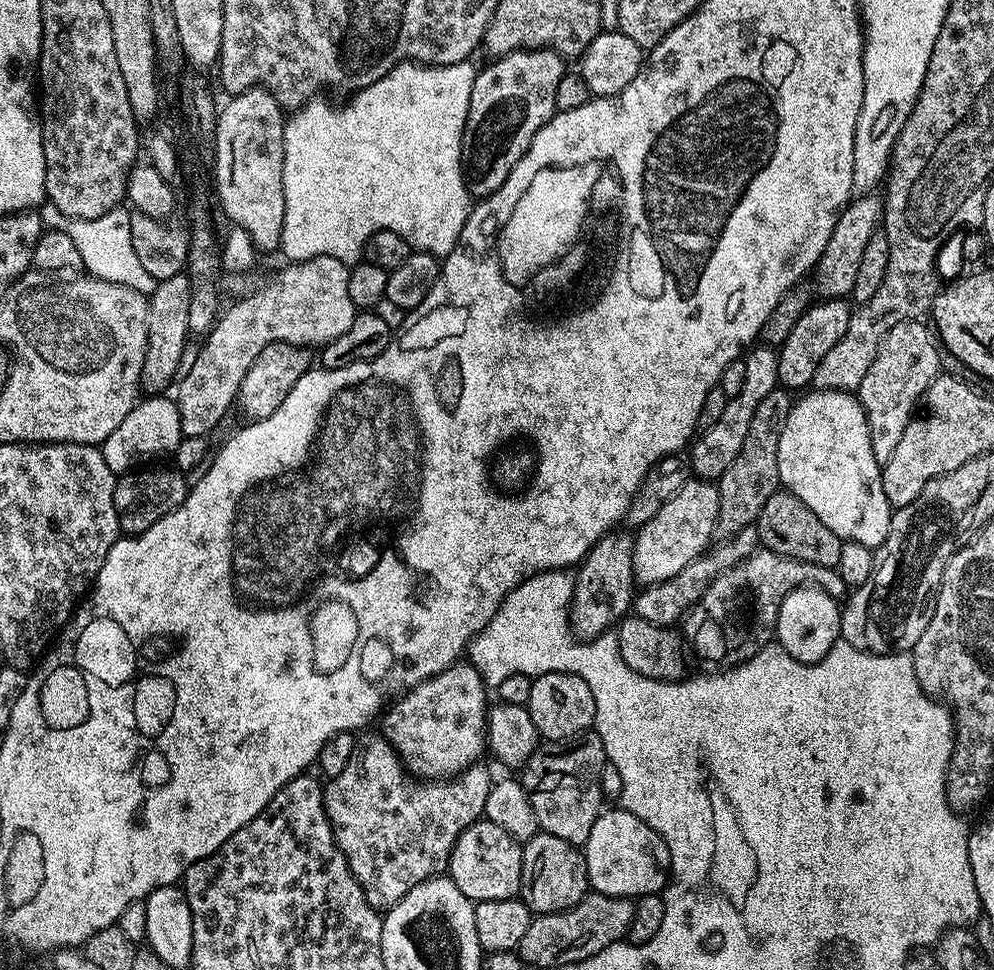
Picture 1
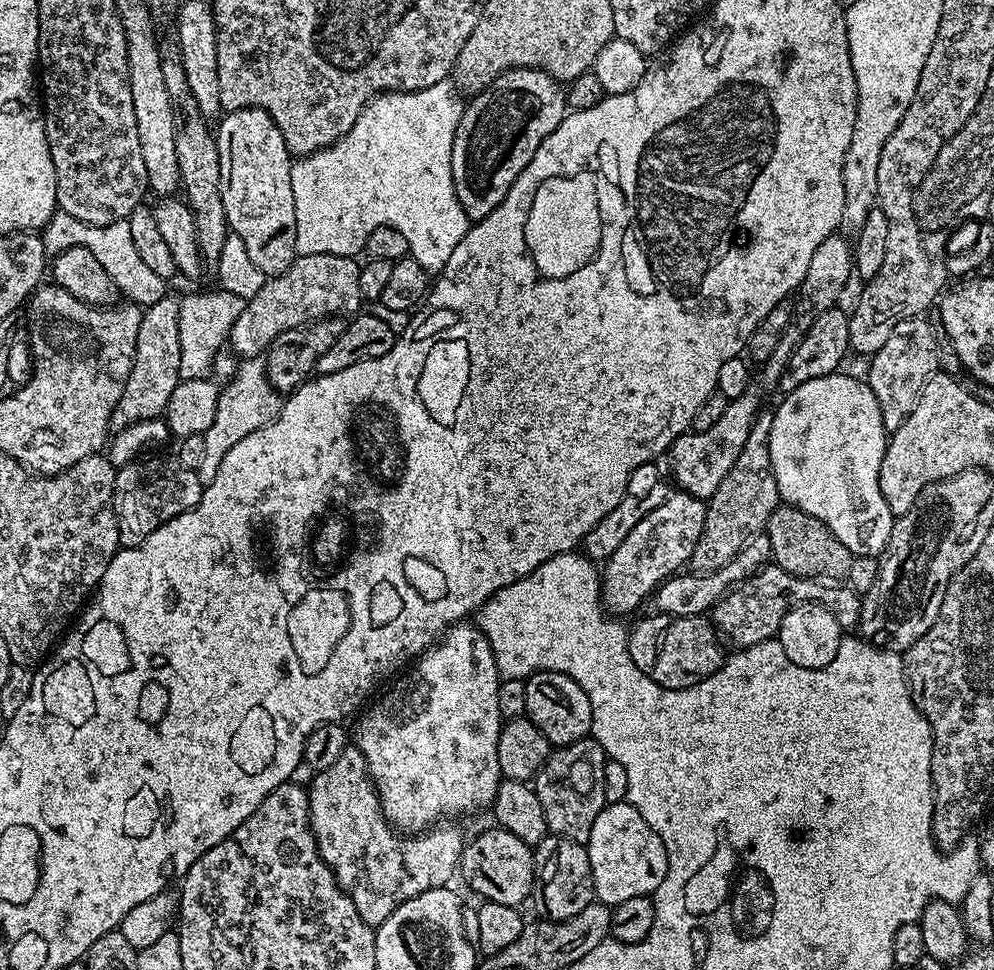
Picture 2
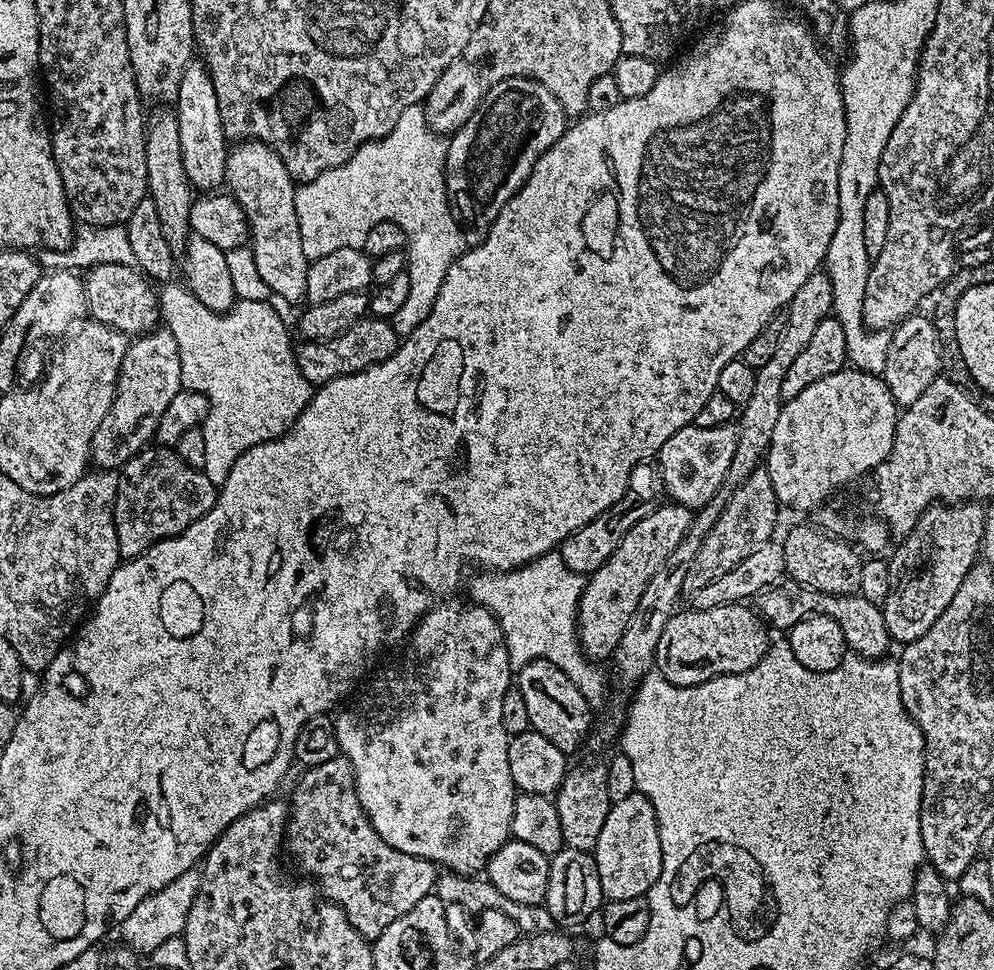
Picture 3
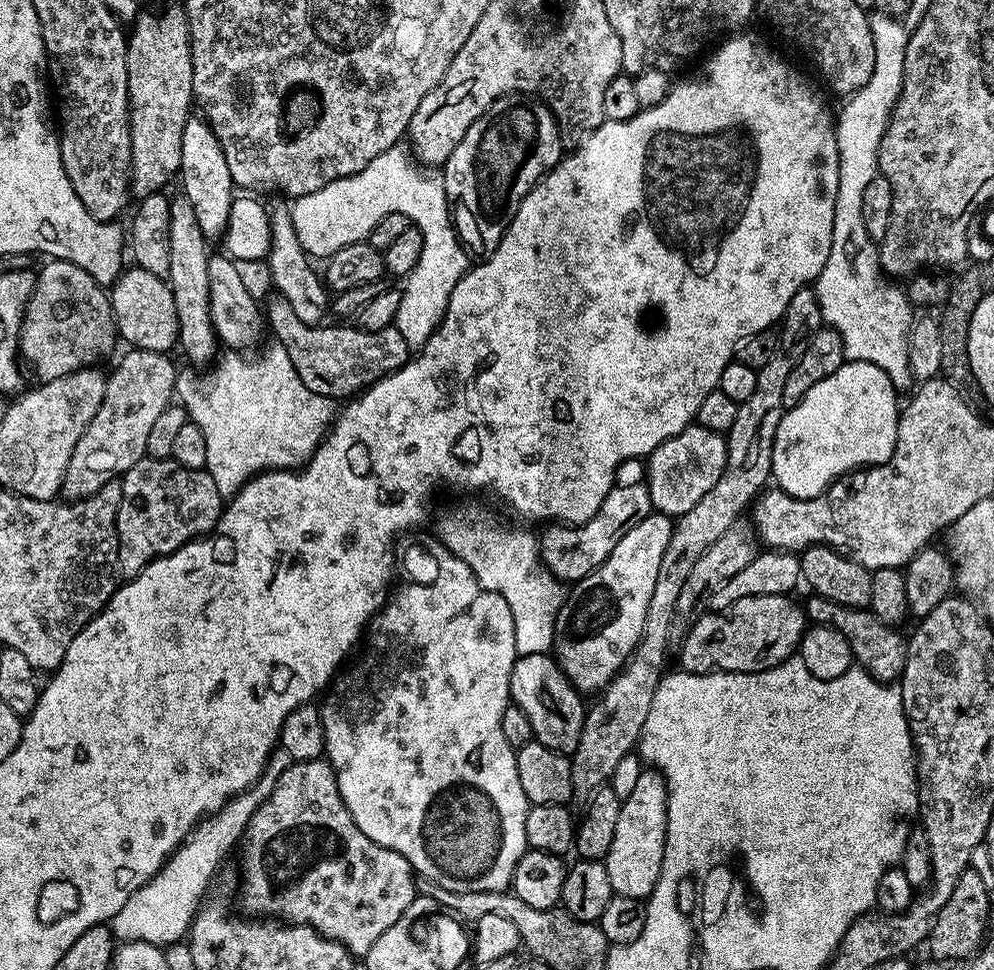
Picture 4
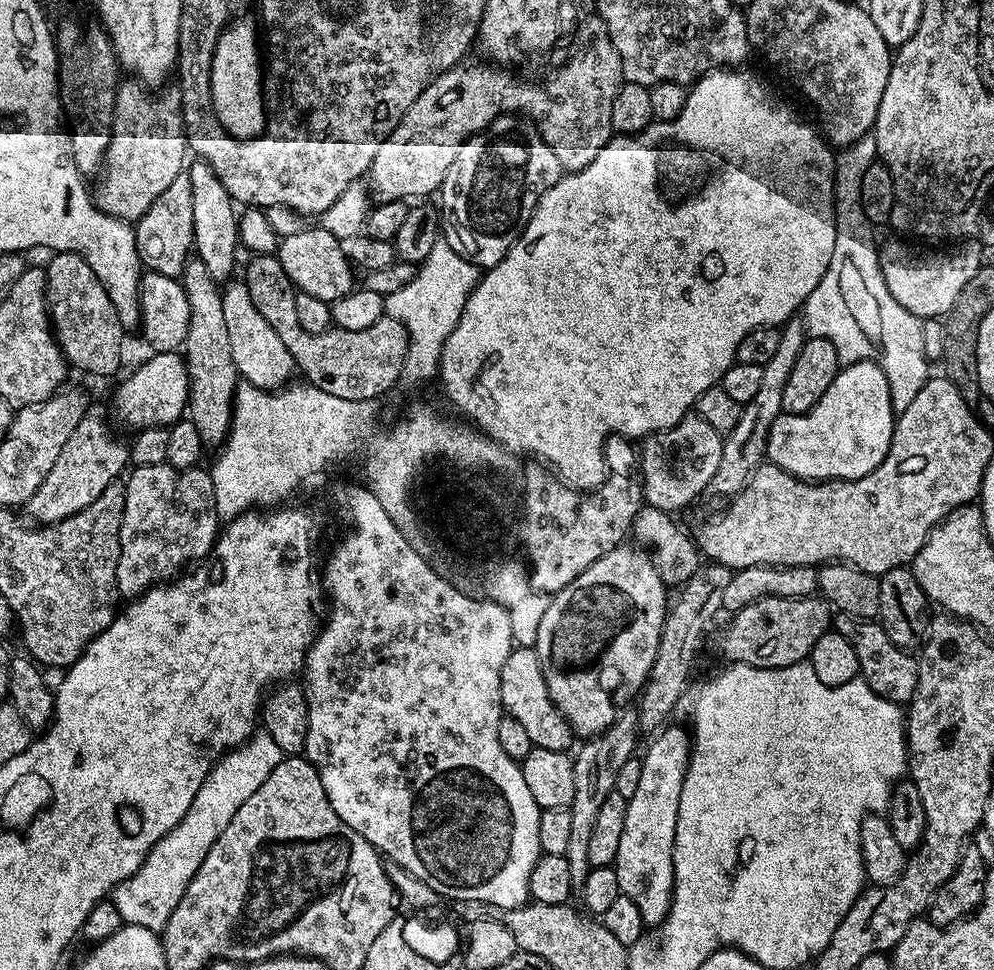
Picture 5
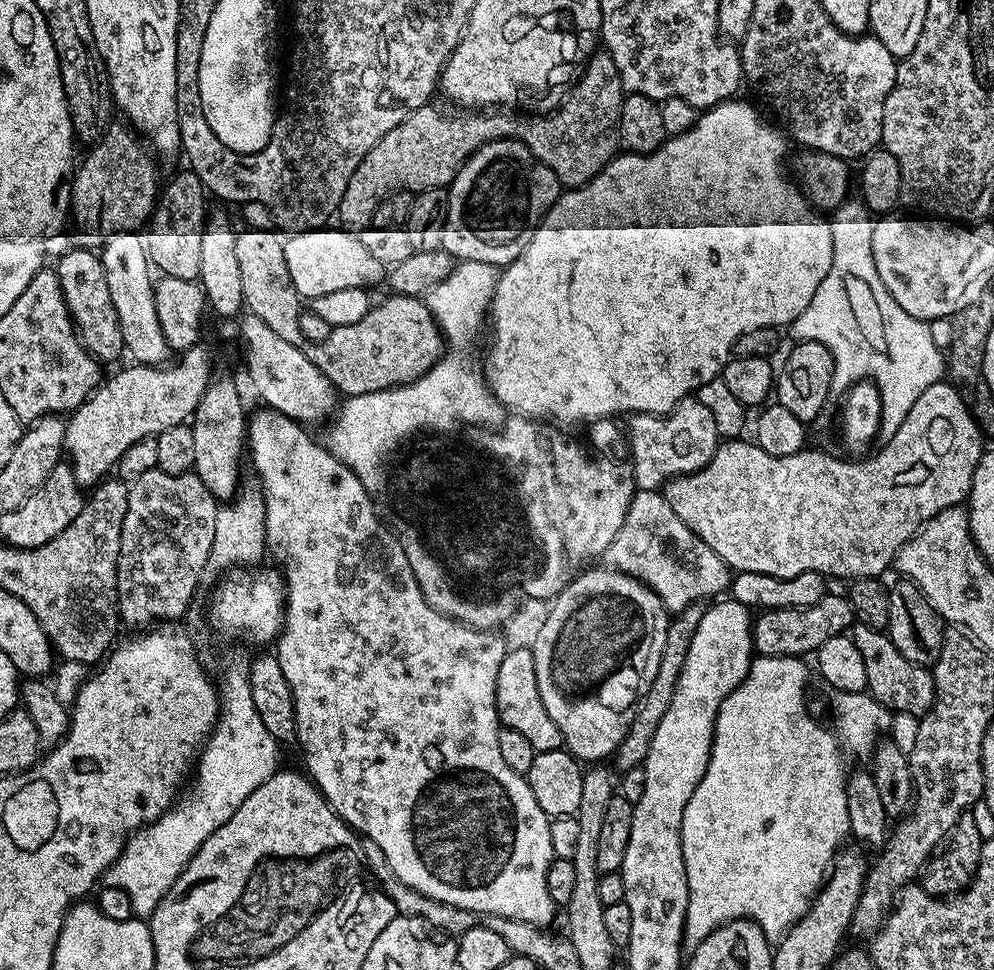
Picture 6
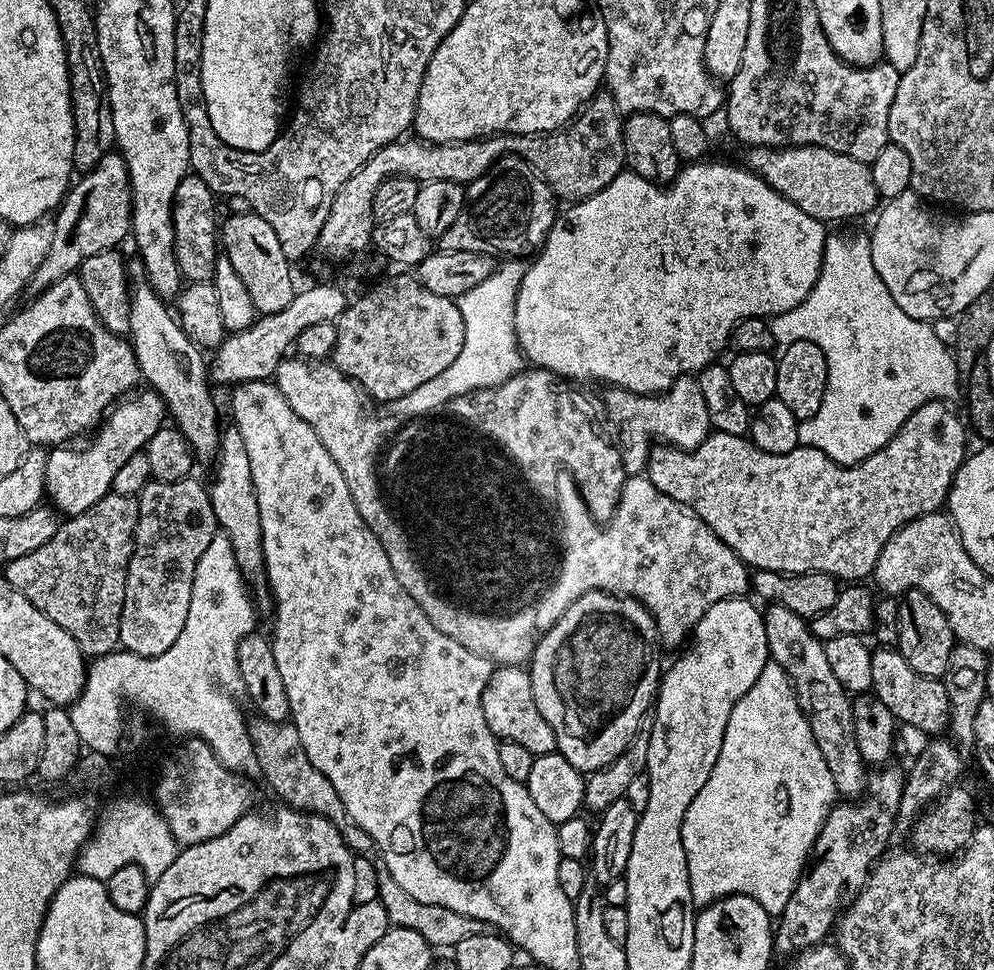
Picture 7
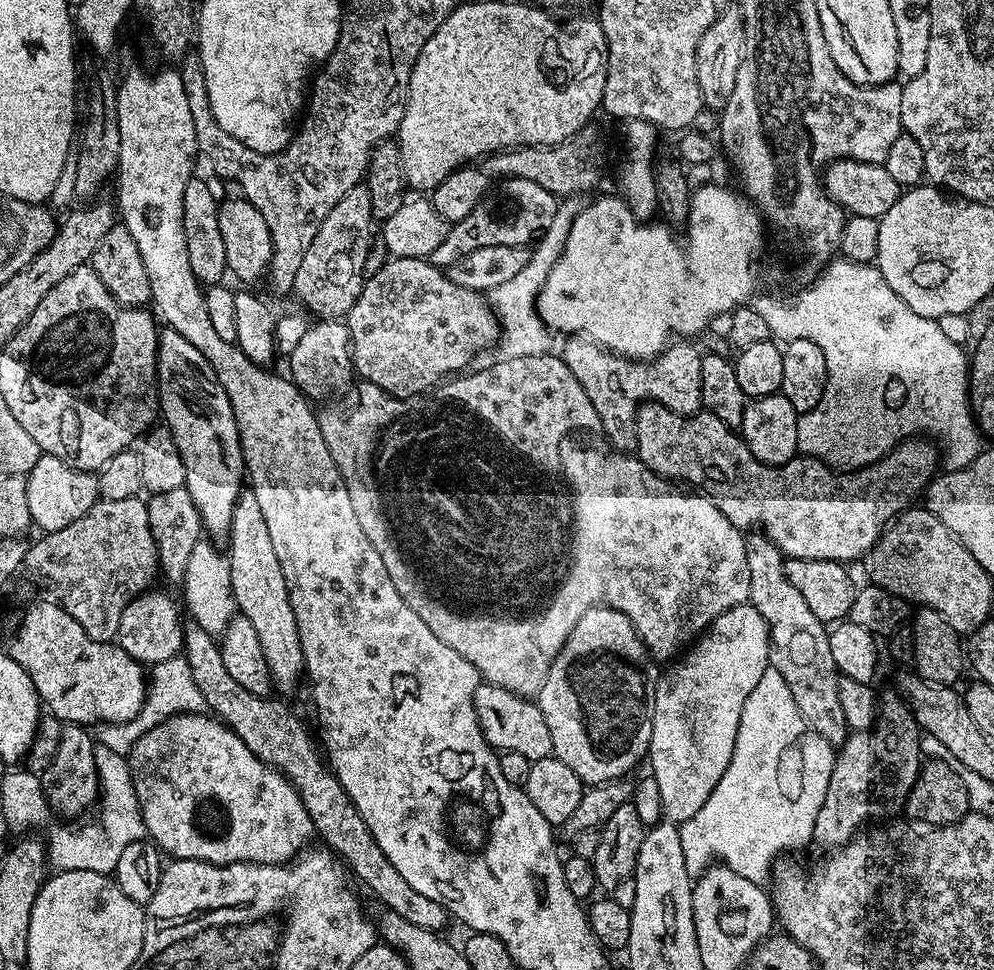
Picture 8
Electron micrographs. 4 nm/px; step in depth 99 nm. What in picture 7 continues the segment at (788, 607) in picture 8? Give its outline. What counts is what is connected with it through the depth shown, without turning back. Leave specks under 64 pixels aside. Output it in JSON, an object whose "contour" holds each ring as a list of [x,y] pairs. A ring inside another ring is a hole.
{"contour":[[[781,604],[767,605],[764,625],[768,655],[775,664],[782,666],[782,670],[792,681],[792,687],[796,690],[796,701],[808,719],[814,742],[818,742],[818,750],[822,750],[822,758],[826,758],[826,770],[830,770],[834,778],[837,793],[844,798],[863,793],[869,773],[866,771],[862,753],[858,750],[858,738],[854,734],[853,697],[830,671],[823,643],[813,634],[805,617],[794,614],[794,610],[788,610]]]}

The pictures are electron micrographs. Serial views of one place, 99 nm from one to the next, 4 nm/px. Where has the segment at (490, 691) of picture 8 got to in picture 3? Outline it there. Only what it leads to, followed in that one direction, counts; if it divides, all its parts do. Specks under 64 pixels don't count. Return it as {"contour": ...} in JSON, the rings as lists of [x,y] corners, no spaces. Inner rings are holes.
{"contour":[[[531,660],[518,669],[518,686],[526,702],[526,711],[530,713],[531,731],[542,734],[542,738],[550,738],[550,742],[566,754],[572,754],[583,740],[589,739],[594,724],[593,709],[588,700],[582,698],[582,690],[578,690],[578,686],[558,670],[558,666],[548,660]]]}

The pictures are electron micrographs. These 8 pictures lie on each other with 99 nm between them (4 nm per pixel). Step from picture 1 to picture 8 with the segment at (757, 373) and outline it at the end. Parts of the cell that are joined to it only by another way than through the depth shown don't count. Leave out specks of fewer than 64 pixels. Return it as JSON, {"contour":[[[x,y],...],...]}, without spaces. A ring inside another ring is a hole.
{"contour":[[[576,334],[564,344],[562,357],[566,366],[578,382],[582,384],[582,389],[586,390],[587,397],[590,398],[591,405],[598,412],[601,419],[603,435],[608,435],[608,440],[613,444],[613,449],[621,453],[628,454],[635,449],[636,438],[634,435],[634,417],[637,408],[645,402],[661,404],[670,410],[674,410],[679,416],[694,416],[702,408],[702,362],[700,361],[701,349],[695,348],[692,342],[672,342],[668,347],[656,357],[655,360],[641,362],[639,360],[629,360],[627,356],[618,356],[614,352],[609,352],[606,348],[601,348],[594,340],[589,340],[583,335]]]}

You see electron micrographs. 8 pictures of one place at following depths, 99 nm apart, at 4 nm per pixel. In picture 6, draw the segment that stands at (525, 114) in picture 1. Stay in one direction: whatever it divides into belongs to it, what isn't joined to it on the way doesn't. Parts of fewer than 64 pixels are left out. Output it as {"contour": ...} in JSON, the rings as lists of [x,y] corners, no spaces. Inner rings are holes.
{"contour":[[[495,140],[494,142],[490,142],[478,149],[460,167],[458,174],[446,189],[446,211],[444,213],[444,229],[440,231],[440,246],[444,251],[452,255],[453,261],[456,262],[469,260],[470,262],[486,262],[487,264],[495,264],[497,266],[513,264],[522,254],[522,250],[526,250],[530,238],[536,232],[536,227],[538,227],[540,221],[544,218],[544,213],[548,211],[549,207],[560,195],[562,195],[562,185],[554,174],[554,170],[550,170],[550,166],[538,162],[538,158],[534,158],[534,154],[530,154],[530,150],[526,150],[526,146],[522,142],[518,142],[517,140]]]}

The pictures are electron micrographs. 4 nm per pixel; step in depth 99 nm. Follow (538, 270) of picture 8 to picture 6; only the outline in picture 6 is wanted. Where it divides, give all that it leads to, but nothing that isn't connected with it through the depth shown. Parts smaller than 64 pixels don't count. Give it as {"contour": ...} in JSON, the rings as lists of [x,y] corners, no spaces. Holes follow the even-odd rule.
{"contour":[[[462,260],[453,267],[445,280],[438,282],[438,286],[428,289],[428,309],[449,341],[472,340],[483,324],[485,327],[486,317],[492,307],[492,295],[500,281],[500,273],[501,269],[495,264]],[[445,354],[436,361],[436,365],[429,372],[422,373],[410,384],[397,384],[395,388],[387,388],[381,392],[347,397],[331,417],[327,425],[328,433],[322,436],[322,443],[328,453],[343,462],[353,475],[359,480],[367,481],[373,456],[386,453],[398,442],[422,431],[423,428],[452,428],[455,424],[472,424],[474,428],[498,430],[504,425],[505,419],[506,409],[492,395],[492,389],[488,387],[485,377],[481,373],[479,376],[474,369],[467,368],[458,357]]]}

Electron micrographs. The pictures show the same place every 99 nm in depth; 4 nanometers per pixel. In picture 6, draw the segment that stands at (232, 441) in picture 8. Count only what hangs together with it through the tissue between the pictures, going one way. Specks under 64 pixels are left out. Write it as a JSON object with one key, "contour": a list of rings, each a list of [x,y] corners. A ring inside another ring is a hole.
{"contour":[[[125,232],[109,239],[102,248],[102,259],[106,270],[106,284],[110,286],[110,298],[118,314],[118,326],[122,326],[122,338],[127,355],[137,364],[160,366],[170,356],[166,334],[158,322],[158,309],[154,306],[153,265],[148,259],[148,245],[140,232]]]}

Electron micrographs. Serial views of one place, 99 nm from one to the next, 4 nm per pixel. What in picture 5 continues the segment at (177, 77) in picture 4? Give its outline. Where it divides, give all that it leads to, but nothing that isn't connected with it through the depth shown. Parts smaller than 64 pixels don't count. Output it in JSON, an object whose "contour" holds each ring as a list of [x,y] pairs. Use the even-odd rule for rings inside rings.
{"contour":[[[135,78],[121,79],[116,85],[112,137],[95,177],[96,188],[94,184],[96,206],[108,216],[129,222],[140,220],[154,198],[185,171],[184,155],[189,155],[190,149],[180,113],[180,89],[168,87],[149,90]]]}

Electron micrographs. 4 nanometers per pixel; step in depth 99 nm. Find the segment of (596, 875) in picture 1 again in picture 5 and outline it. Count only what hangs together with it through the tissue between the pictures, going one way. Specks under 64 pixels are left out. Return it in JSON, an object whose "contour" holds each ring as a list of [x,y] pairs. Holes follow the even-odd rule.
{"contour":[[[665,727],[649,746],[648,753],[643,753],[642,775],[634,789],[634,798],[626,806],[626,827],[622,830],[622,843],[614,865],[622,895],[638,906],[648,926],[663,924],[672,909],[678,798],[682,798],[682,782],[690,755],[689,733],[672,727]]]}

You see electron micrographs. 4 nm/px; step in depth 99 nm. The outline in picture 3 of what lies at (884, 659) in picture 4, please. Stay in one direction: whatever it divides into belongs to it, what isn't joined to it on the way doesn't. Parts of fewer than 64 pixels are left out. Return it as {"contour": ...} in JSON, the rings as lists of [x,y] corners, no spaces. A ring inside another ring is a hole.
{"contour":[[[787,578],[779,584],[770,586],[758,597],[758,611],[773,629],[787,630],[793,628],[802,618],[811,616],[829,616],[842,626],[842,638],[846,638],[849,653],[865,656],[867,660],[879,660],[889,655],[888,647],[894,644],[891,634],[886,630],[886,618],[881,605],[866,602],[859,594],[839,596],[826,594],[813,588],[807,588],[797,580]],[[760,603],[760,604],[759,604]],[[776,627],[776,628],[775,628]]]}

